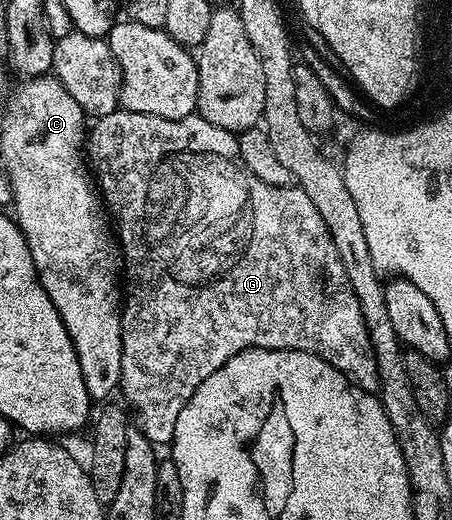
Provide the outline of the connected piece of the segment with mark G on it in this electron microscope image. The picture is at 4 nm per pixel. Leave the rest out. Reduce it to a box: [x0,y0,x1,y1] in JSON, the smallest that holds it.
[85,110,379,446]

